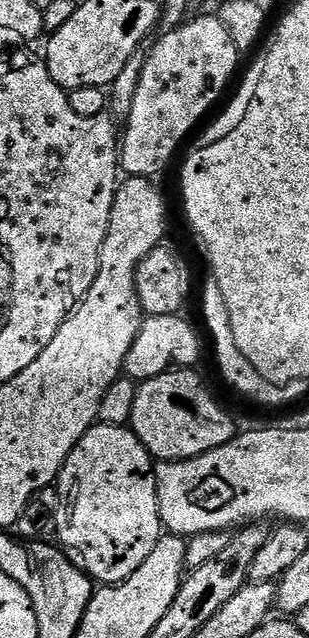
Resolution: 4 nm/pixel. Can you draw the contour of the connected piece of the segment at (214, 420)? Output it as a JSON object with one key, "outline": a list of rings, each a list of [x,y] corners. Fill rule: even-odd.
{"outline":[[[173,368],[164,374],[147,378],[136,387],[130,428],[153,459],[160,462],[180,462],[183,458],[197,458],[200,454],[224,446],[238,433],[238,427],[232,423],[231,416],[208,395],[206,387],[200,386],[199,376],[192,373],[196,372],[188,368]]]}

